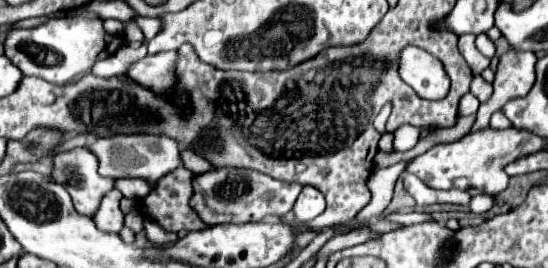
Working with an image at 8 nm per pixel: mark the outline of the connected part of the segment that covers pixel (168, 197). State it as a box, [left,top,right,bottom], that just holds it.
[138,167,208,233]

